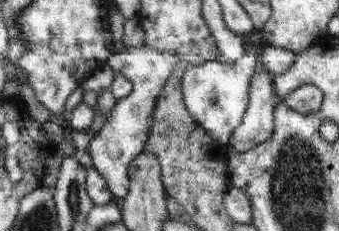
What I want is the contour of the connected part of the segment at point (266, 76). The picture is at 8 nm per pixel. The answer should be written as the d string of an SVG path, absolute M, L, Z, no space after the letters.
M261 69L252 74L249 87L249 102L242 123L234 129L229 147L238 153L245 153L272 137L274 112L282 98L274 93L273 76Z

